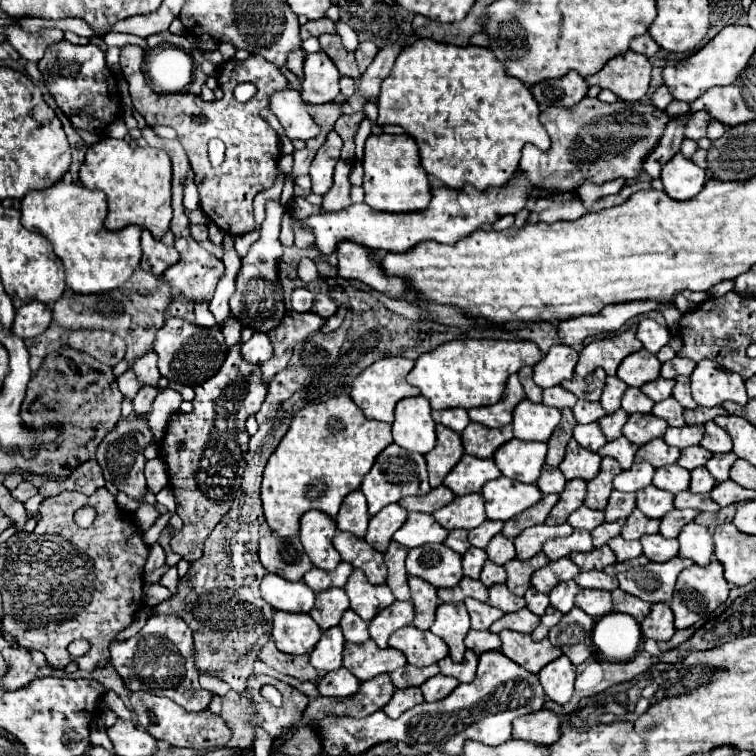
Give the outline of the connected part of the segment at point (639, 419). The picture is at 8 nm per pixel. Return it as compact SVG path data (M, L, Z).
M629 415L629 421L623 427L623 435L635 445L645 445L651 439L663 437L667 423L655 415Z

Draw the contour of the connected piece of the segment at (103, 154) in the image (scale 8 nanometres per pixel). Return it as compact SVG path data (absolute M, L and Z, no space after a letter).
M109 139L89 147L79 171L79 179L87 189L99 189L107 195L109 215L105 227L111 231L125 225L139 225L151 231L159 241L167 231L173 217L171 209L171 159L165 151L153 147L131 149L123 139Z

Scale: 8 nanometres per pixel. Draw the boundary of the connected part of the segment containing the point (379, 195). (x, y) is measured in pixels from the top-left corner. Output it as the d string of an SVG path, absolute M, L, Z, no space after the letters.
M371 135L365 143L365 157L363 157L363 189L365 189L365 203L375 211L389 211L389 213L407 213L407 211L421 211L429 205L431 199L431 183L421 167L419 147L411 135Z

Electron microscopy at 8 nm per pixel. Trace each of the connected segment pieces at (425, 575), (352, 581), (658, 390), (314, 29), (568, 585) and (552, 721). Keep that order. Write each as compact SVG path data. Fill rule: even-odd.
M421 545L407 555L407 573L425 579L433 587L455 587L461 577L461 555L447 545Z
M355 569L351 573L351 577L345 585L345 591L351 599L351 609L367 623L379 611L383 611L385 607L389 607L395 601L393 593L387 585L371 585L359 569Z
M659 377L659 379L651 381L651 383L645 383L645 385L641 387L641 391L643 391L649 399L653 399L653 401L657 403L657 401L663 401L663 399L671 397L673 387L675 387L675 381L667 381L667 379L661 379L661 377Z
M327 17L323 19L317 19L317 21L307 21L303 27L301 27L301 39L307 39L311 35L319 37L323 33L335 33L335 23Z
M565 581L565 583L559 583L557 587L553 587L553 591L549 593L549 599L551 599L551 605L555 609L559 609L561 613L569 613L575 605L575 595L577 595L579 587L575 585L575 581Z
M541 709L513 721L513 739L531 741L535 745L551 745L559 739L559 715Z

